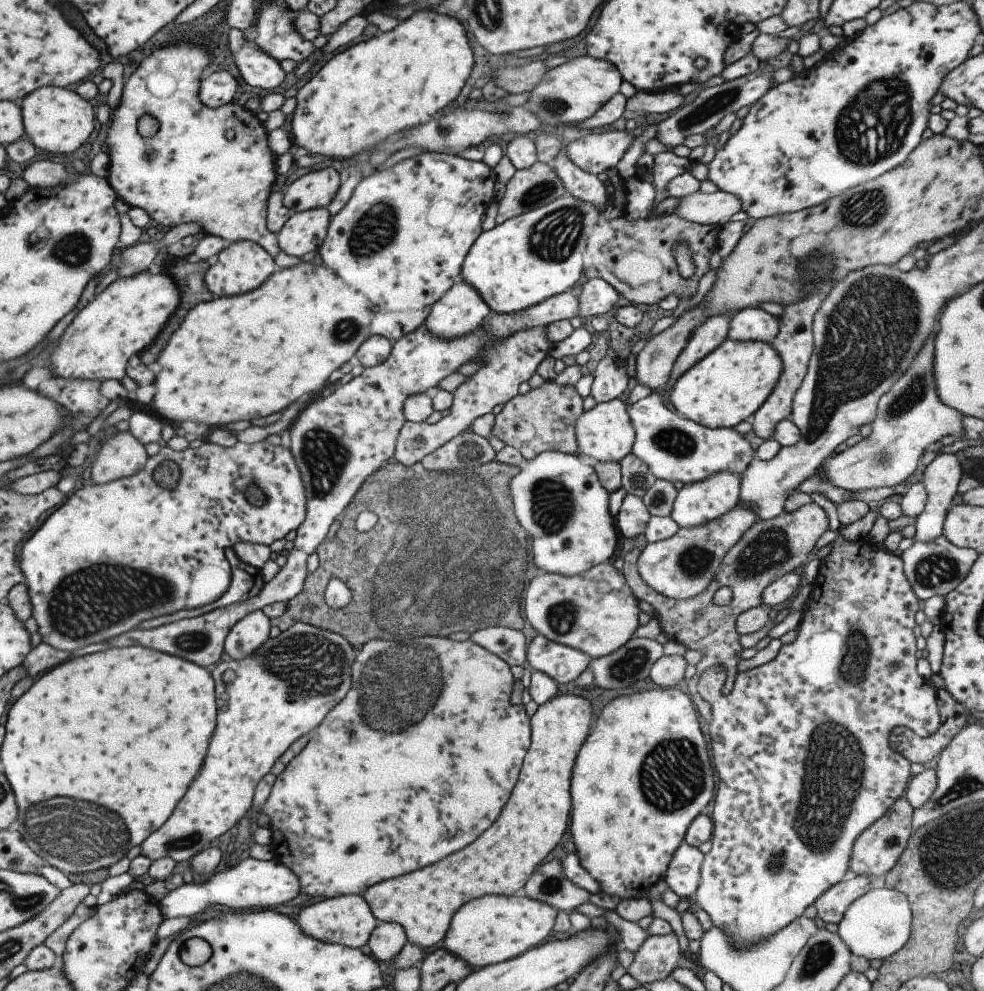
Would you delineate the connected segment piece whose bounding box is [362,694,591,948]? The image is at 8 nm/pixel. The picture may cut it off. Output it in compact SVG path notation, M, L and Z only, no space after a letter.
M577 695L555 696L538 705L530 720L530 743L523 757L517 782L511 790L505 806L501 808L493 824L477 836L463 850L445 856L425 868L401 874L373 884L365 889L362 897L377 921L393 922L403 928L406 942L419 948L433 948L445 936L449 923L456 910L470 900L485 895L503 894L511 896L520 893L533 869L561 840L570 815L570 778L574 758L579 747L587 736L591 721L591 705L589 700Z

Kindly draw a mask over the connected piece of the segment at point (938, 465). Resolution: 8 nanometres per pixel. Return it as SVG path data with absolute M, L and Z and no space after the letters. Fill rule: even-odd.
M936 453L935 458L926 464L923 470L921 484L927 494L927 500L919 516L916 516L913 526L915 527L915 542L931 542L937 536L942 535L942 524L945 514L951 505L951 498L957 492L957 482L961 480L963 473L960 467L961 457L958 453Z

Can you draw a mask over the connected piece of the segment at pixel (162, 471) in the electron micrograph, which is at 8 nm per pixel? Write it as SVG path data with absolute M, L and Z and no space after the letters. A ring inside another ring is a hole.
M266 440L253 444L237 441L231 447L221 447L208 441L202 442L197 448L187 447L181 451L172 450L166 445L155 455L149 456L137 474L105 484L94 483L83 486L64 501L65 503L55 508L56 510L51 512L37 531L21 544L18 566L24 578L23 583L27 586L31 616L37 623L36 631L39 633L40 642L71 653L83 646L117 636L137 626L141 620L146 621L153 616L160 617L161 614L165 616L178 610L199 608L212 603L229 586L231 571L224 557L225 548L232 548L238 542L269 546L271 542L283 538L287 532L295 530L305 518L304 486L290 449L281 445L271 445Z

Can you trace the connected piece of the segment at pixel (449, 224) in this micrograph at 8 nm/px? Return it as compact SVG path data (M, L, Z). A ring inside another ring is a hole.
M423 151L418 155L403 159L391 167L376 170L373 174L363 177L353 189L349 200L337 214L330 216L321 246L318 248L318 256L323 264L335 272L339 278L343 278L347 284L359 288L363 296L369 300L371 306L383 310L383 312L402 312L422 310L423 306L431 306L437 299L441 298L455 282L460 280L461 265L471 244L475 242L481 232L481 222L484 220L486 208L493 200L493 183L495 181L492 169L481 161L471 161L458 155L447 155Z

